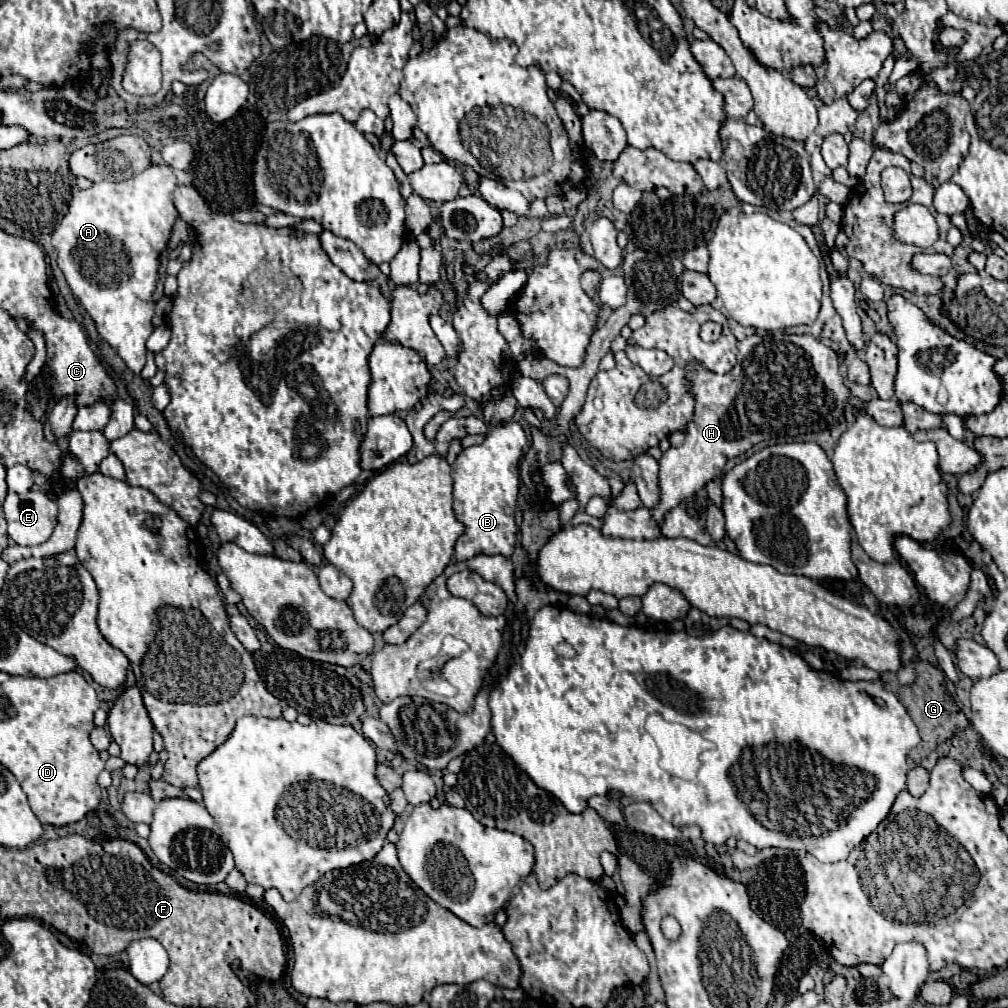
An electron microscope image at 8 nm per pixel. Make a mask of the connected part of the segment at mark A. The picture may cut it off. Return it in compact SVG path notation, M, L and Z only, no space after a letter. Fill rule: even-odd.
M150 166L144 172L132 176L124 182L110 184L94 184L92 188L74 192L74 198L68 206L68 214L62 218L58 228L52 234L52 246L58 254L58 266L64 272L64 278L72 290L72 294L80 300L84 310L92 316L98 334L106 340L116 354L126 362L126 366L140 374L146 362L146 340L152 326L154 302L152 292L158 280L160 252L170 240L172 224L178 218L178 212L172 204L172 192L176 188L176 176L170 166Z

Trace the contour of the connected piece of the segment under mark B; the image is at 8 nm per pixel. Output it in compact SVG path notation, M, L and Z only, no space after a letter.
M516 422L496 426L482 444L464 448L452 464L452 492L454 510L466 532L456 542L456 560L464 562L478 554L500 554L510 558L517 542L518 526L515 522L516 496L518 496L518 460L526 434Z

